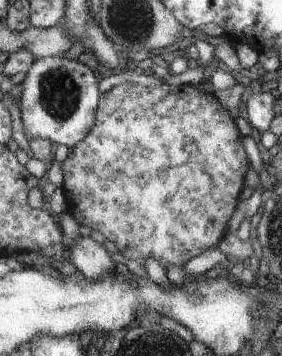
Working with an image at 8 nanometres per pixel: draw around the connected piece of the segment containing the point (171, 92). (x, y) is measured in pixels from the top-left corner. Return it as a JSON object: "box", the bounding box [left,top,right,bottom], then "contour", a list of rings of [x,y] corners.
{"box":[60,83,251,269],"contour":[[[119,83],[111,87],[109,91],[100,93],[99,104],[95,111],[94,125],[90,131],[78,143],[69,148],[67,157],[60,163],[62,174],[62,191],[64,192],[68,209],[67,212],[79,226],[87,227],[90,231],[98,231],[103,237],[116,246],[117,252],[125,260],[133,260],[139,265],[148,259],[155,259],[161,268],[166,269],[167,265],[183,266],[192,257],[203,253],[206,249],[216,248],[227,231],[227,222],[236,210],[240,201],[240,192],[244,189],[245,173],[251,168],[250,162],[245,155],[242,145],[242,138],[235,123],[227,112],[227,109],[220,105],[213,94],[207,94],[197,86],[160,84],[152,87],[141,87],[131,83]]]}

